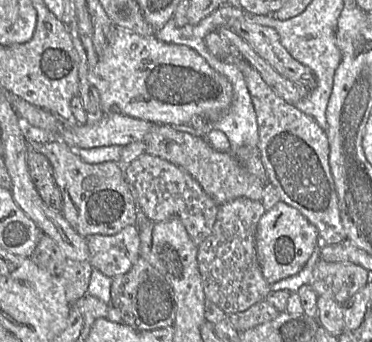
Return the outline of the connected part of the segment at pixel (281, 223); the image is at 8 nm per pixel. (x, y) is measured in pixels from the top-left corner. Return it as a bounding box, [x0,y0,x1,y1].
[255,202,319,285]

